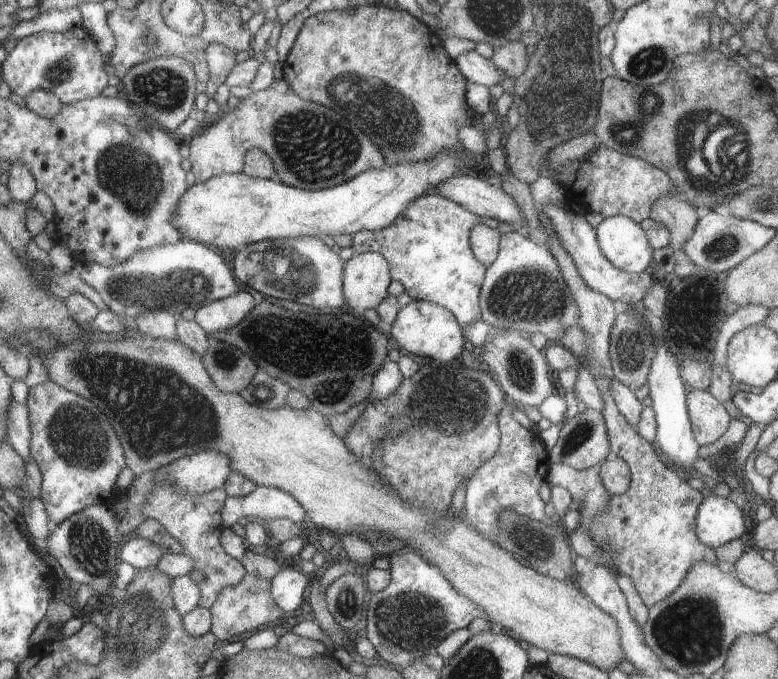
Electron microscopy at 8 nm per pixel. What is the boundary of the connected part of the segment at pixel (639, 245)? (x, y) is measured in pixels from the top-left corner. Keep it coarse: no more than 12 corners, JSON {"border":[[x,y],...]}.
{"border":[[606,217],[595,228],[604,256],[649,271],[654,249],[640,223]]}

